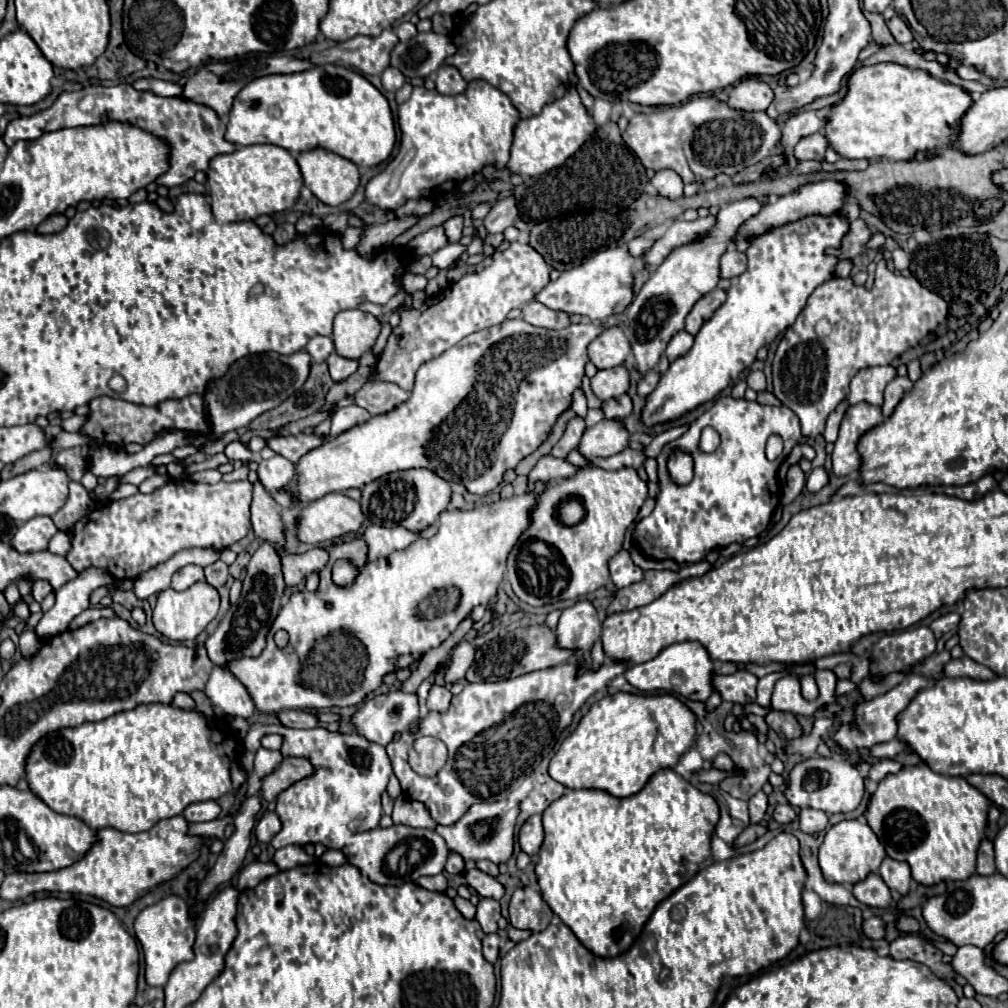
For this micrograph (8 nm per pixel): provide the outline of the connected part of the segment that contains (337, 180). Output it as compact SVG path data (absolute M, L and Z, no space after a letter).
M322 147L300 153L298 165L304 185L326 205L342 205L360 183L360 171L352 161Z

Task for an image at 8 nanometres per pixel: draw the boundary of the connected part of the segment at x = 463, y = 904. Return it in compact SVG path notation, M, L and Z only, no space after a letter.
M456 897L456 899L454 899L454 903L456 903L456 909L458 909L466 919L474 919L474 917L476 917L476 907L474 907L468 899Z

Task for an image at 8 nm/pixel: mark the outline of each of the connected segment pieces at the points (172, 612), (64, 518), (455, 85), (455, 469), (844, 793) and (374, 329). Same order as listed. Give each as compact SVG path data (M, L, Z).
M194 583L192 587L188 587L184 591L164 589L164 591L158 593L152 623L154 623L154 627L156 627L156 631L160 635L164 635L164 637L168 637L172 641L192 641L216 617L218 605L220 605L218 591L208 583Z
M76 481L70 483L70 495L66 503L58 509L58 513L52 517L54 525L60 531L70 531L76 521L80 521L88 511L92 511L96 503L90 499L90 493Z
M442 65L438 69L438 77L436 77L436 89L442 95L460 95L466 91L466 81L462 79L462 75L456 71L456 67L450 65Z
M506 319L504 323L500 325L494 325L494 327L488 327L484 331L478 331L478 333L472 333L468 337L464 337L460 343L456 343L454 347L450 347L448 351L444 351L440 357L434 357L430 359L428 363L420 365L418 373L416 373L416 381L414 381L414 389L408 397L408 401L400 403L398 407L394 407L390 413L382 413L382 415L374 415L370 417L366 423L360 423L360 425L354 425L350 427L348 431L340 433L338 437L334 439L328 439L324 445L308 451L306 455L300 457L300 461L296 463L296 471L298 471L298 477L296 481L292 481L292 497L298 499L300 503L310 503L310 501L316 501L320 497L324 497L326 493L334 493L334 491L346 491L350 487L356 487L356 489L362 489L364 485L368 485L370 481L386 475L386 473L392 473L392 471L400 471L400 469L412 469L412 467L426 467L430 471L434 471L436 475L440 475L442 479L448 479L448 481L456 481L456 483L462 483L470 493L476 493L476 495L486 495L494 489L500 487L502 483L502 473L506 469L514 469L516 463L520 459L524 459L526 455L530 455L532 451L538 449L538 445L546 439L548 431L552 429L556 417L566 411L570 407L570 395L574 389L578 389L582 385L582 377L584 377L584 365L588 361L588 355L586 355L586 347L592 339L596 339L596 335L602 331L602 327L598 323L578 323L578 325L570 325L562 331L550 331L550 329L542 329L542 327L534 327L522 319Z
M810 757L798 765L794 765L794 769L788 775L788 785L784 789L784 795L788 799L788 803L796 809L802 807L812 807L812 809L822 809L826 813L848 813L854 811L864 795L864 779L860 775L860 771L850 765L848 761L836 759L836 757Z
M344 309L334 319L334 347L346 359L360 359L380 335L380 321L360 309Z

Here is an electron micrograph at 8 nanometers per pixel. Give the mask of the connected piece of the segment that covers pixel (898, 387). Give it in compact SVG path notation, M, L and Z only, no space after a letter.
M896 377L888 383L886 391L884 391L884 405L882 405L882 413L884 419L888 419L894 411L894 407L900 403L900 399L904 397L904 393L908 393L914 387L914 383L908 377Z

